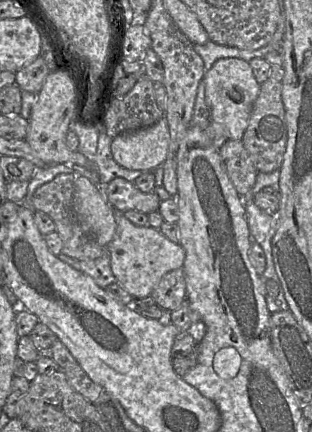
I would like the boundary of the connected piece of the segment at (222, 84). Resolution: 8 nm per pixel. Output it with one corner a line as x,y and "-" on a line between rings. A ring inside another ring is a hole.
239,58
219,59
205,72
203,79
211,121
224,126
228,139
242,140
260,91
260,84
254,77
250,63

